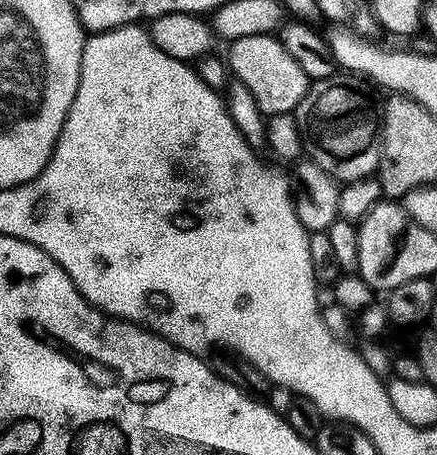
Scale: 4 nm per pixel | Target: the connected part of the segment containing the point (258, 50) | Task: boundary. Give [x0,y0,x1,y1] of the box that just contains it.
[227,34,311,114]

